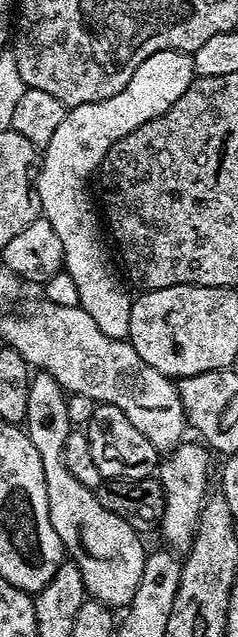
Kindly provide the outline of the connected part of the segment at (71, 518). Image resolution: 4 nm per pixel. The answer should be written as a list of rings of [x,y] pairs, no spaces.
[[[43,372],[31,375],[30,396],[26,408],[26,429],[38,456],[42,456],[42,472],[46,476],[46,500],[50,504],[50,524],[62,540],[67,557],[82,572],[85,591],[95,601],[113,608],[126,608],[138,592],[138,580],[142,580],[142,568],[146,557],[141,535],[122,516],[114,516],[110,508],[102,508],[96,499],[96,491],[86,484],[78,484],[64,466],[62,448],[66,448],[66,436],[70,436],[73,424],[70,412],[66,412],[66,392]]]

